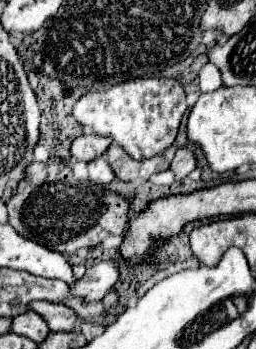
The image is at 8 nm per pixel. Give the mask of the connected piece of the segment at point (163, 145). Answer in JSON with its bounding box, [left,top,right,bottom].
[73,78,187,160]

